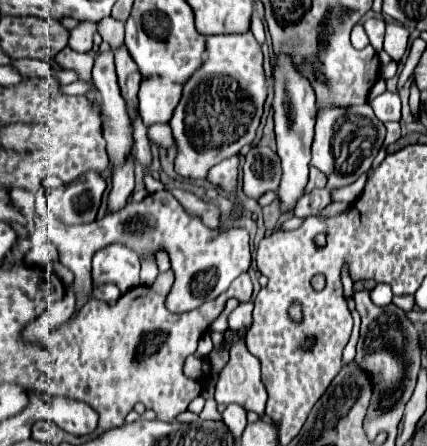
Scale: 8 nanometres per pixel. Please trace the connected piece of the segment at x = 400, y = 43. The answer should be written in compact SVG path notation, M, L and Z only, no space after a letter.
M388 24L386 26L383 50L389 54L392 60L399 62L405 54L408 46L408 34L410 32L400 24Z

